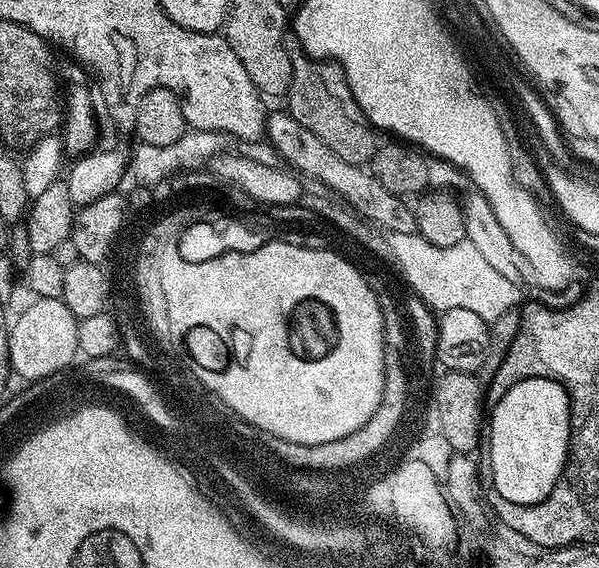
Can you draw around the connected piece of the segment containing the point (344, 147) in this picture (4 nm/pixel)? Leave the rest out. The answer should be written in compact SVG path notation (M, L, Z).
M295 37L286 38L285 48L287 61L291 61L293 70L287 96L289 115L311 133L315 133L327 149L331 149L344 161L355 166L368 164L372 160L373 152L379 146L378 132L363 113L363 109L359 109L349 88L349 82L345 79L345 73L341 69L341 64L318 61L310 57Z

